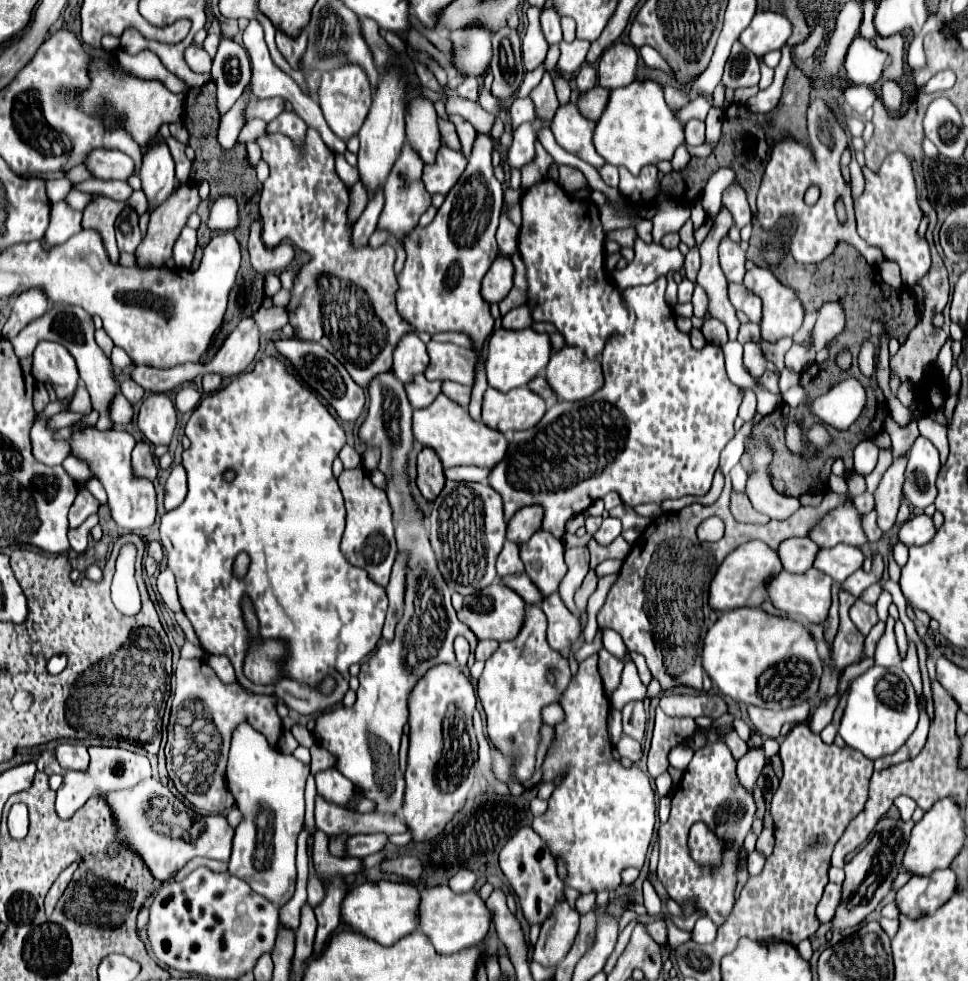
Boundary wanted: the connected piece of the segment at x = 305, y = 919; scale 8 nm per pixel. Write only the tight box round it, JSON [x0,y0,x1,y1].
[295,902,317,960]

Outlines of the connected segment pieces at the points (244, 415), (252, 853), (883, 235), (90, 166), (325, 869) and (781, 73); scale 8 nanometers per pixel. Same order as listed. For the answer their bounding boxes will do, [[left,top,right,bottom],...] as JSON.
[[159,356,387,716],[227,722,309,906],[855,152,931,286],[83,148,133,180],[313,832,363,876],[747,44,793,112]]

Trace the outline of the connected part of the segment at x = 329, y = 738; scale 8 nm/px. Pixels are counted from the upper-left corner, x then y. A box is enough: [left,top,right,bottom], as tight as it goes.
[315,372,463,814]

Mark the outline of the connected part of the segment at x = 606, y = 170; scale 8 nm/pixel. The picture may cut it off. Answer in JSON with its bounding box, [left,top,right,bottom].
[599,164,619,186]

